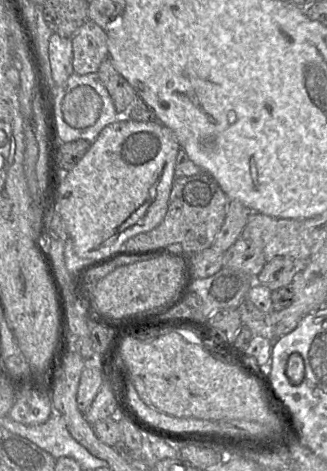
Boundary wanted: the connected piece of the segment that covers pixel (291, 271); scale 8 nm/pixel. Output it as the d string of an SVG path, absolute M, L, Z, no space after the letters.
M278 256L266 262L258 274L258 281L270 291L286 287L292 283L294 275L299 270L298 261L287 256Z

